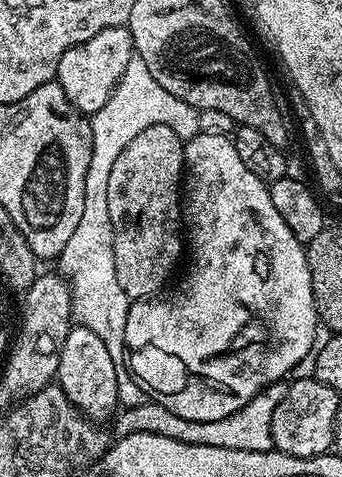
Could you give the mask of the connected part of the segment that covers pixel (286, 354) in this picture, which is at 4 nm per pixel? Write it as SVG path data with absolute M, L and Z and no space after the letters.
M198 132L195 138L184 141L185 145L185 170L183 173L183 212L187 217L187 232L193 237L188 237L187 252L193 255L193 273L189 280L185 280L170 296L162 295L160 298L147 300L134 300L130 303L127 314L127 330L125 331L125 346L127 349L127 363L129 373L139 382L150 401L162 404L177 414L180 418L193 419L195 422L214 422L227 415L235 414L241 407L245 407L253 398L269 384L277 380L284 380L288 372L300 360L308 361L318 339L317 307L313 301L311 290L311 270L307 266L305 257L306 245L300 244L291 234L287 222L283 222L279 210L275 210L271 203L271 194L266 181L259 179L247 166L243 166L243 158L239 158L239 150L235 150L229 136L219 134L203 134Z

